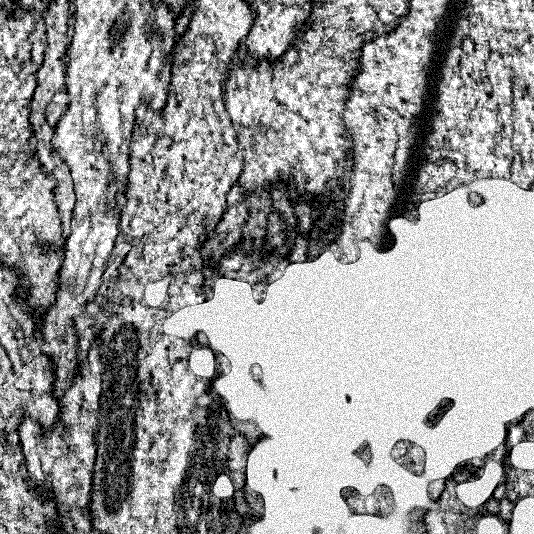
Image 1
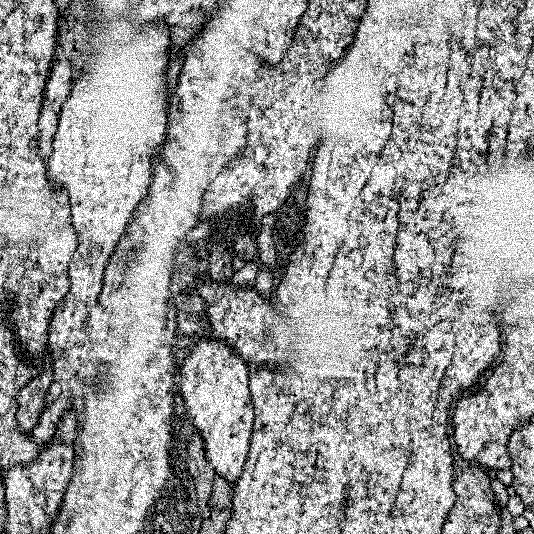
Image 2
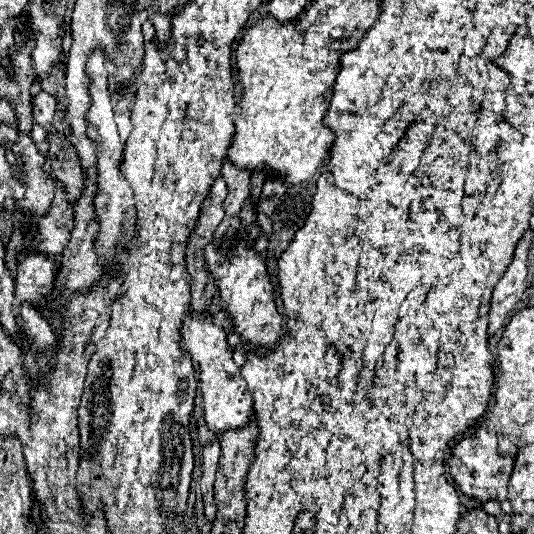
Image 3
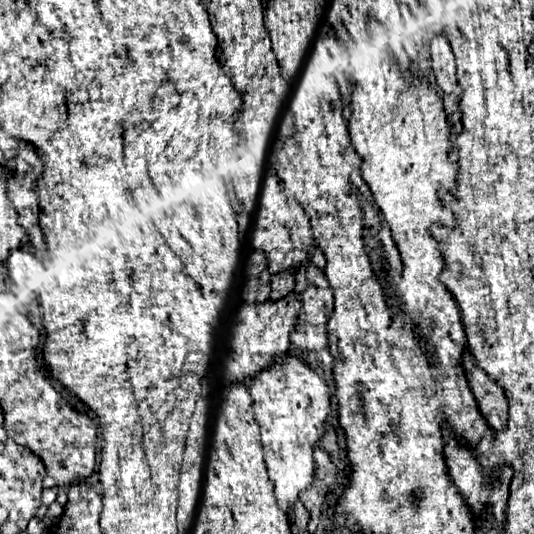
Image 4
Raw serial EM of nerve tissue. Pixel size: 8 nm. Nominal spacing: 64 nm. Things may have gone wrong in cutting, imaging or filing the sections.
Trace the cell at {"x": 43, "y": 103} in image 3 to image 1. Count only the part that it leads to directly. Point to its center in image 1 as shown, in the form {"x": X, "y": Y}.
{"x": 57, "y": 106}

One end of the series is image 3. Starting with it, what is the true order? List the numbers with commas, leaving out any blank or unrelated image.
3, 1, 2, 4

